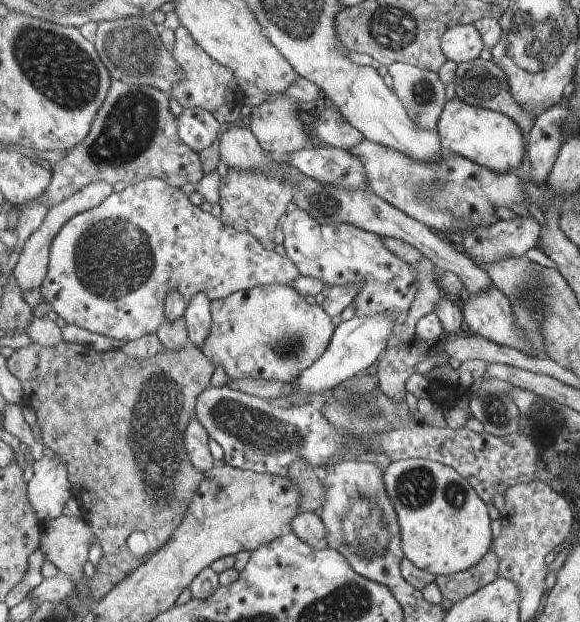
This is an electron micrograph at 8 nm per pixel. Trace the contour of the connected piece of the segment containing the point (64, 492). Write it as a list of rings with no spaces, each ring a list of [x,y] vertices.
[[[56,454],[53,459],[43,456],[32,469],[30,503],[44,523],[54,521],[65,513],[66,504],[74,497],[66,462]]]

